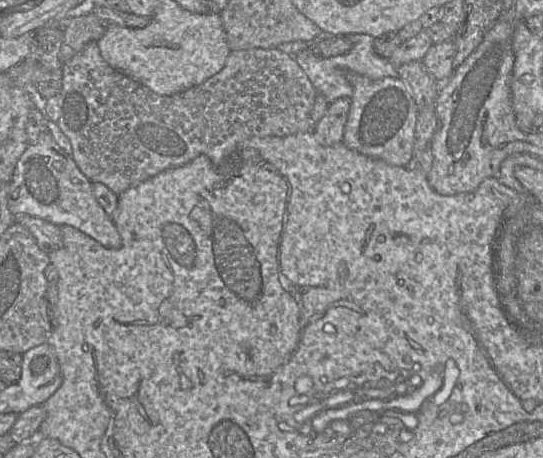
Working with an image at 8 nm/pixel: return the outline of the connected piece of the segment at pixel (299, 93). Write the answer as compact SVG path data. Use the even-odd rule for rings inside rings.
M92 41L72 59L63 64L61 91L59 94L44 101L44 114L48 120L57 124L62 132L68 137L73 150L72 159L90 182L100 182L119 196L124 191L159 173L184 166L201 155L207 156L213 164L219 165L236 151L241 142L252 137L284 137L313 131L315 126L312 124L310 114L315 103L316 94L316 89L303 70L298 66L294 57L291 57L278 49L252 48L231 51L223 69L202 84L174 95L159 95L146 86L112 68L101 56L98 42Z

